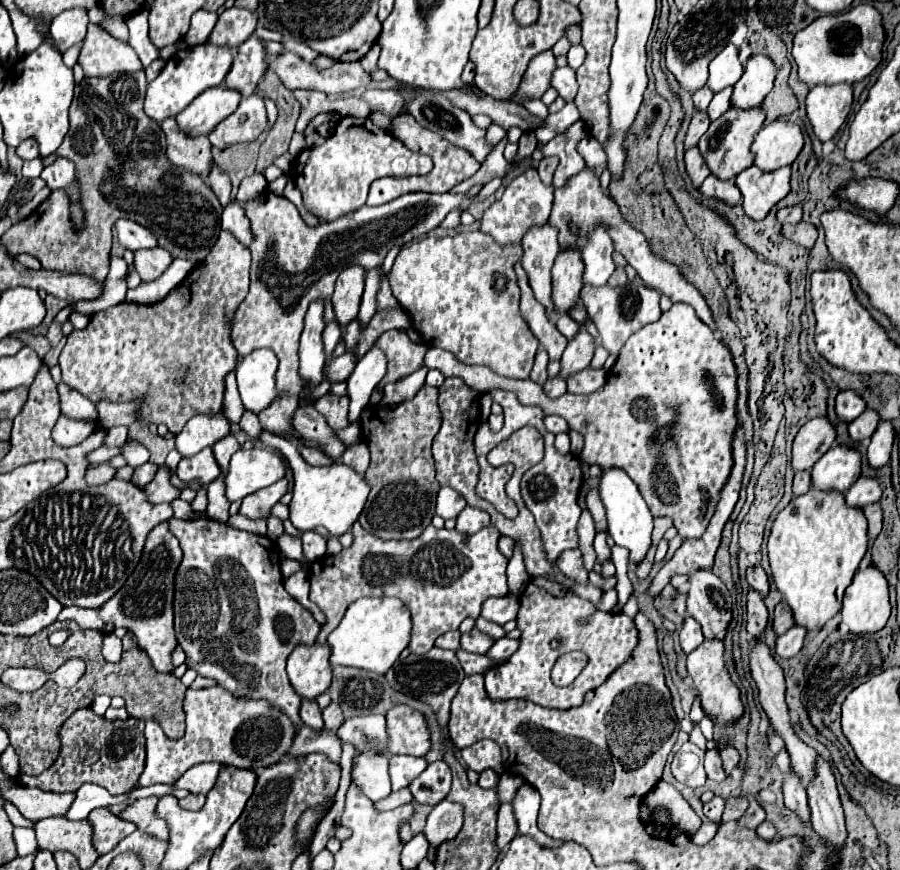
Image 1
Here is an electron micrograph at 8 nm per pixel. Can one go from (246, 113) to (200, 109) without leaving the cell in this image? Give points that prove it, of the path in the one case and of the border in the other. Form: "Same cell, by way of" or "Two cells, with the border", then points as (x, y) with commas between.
Two cells, with the border (208, 137), (223, 120), (226, 120), (237, 110), (242, 97)

